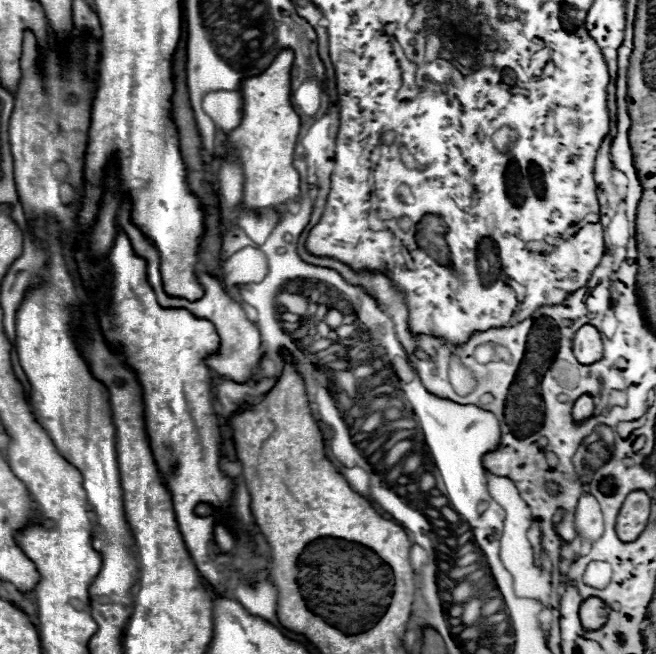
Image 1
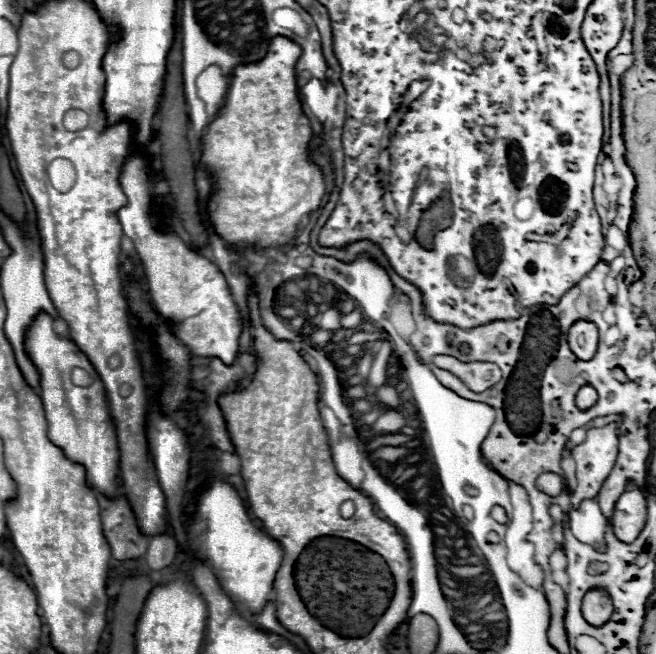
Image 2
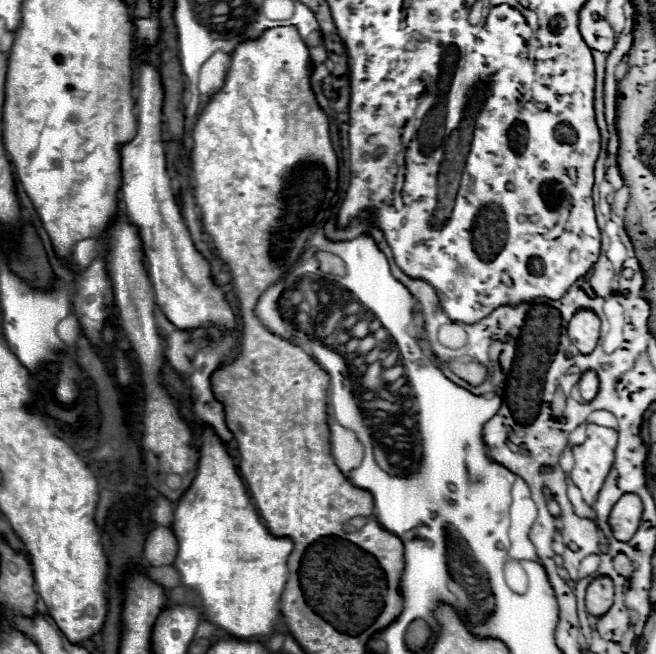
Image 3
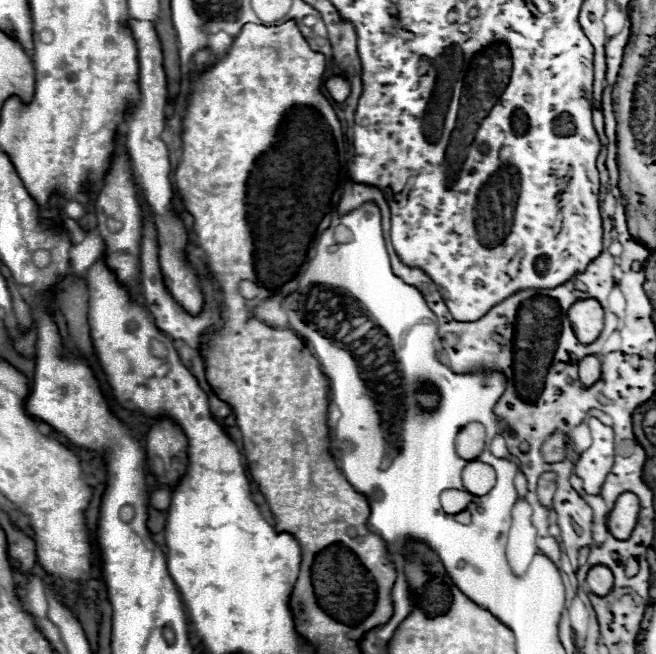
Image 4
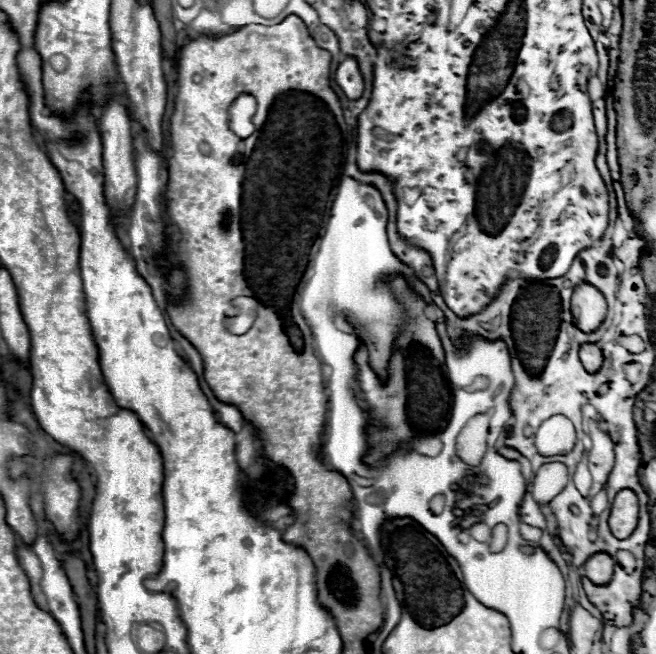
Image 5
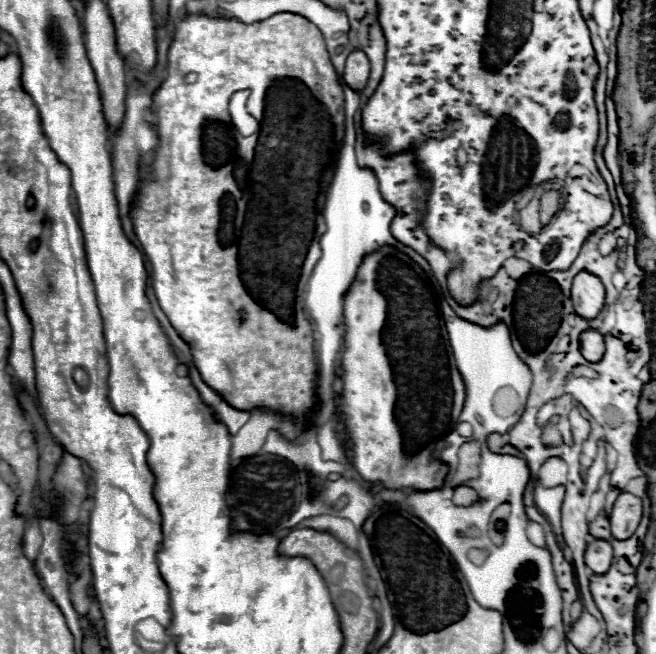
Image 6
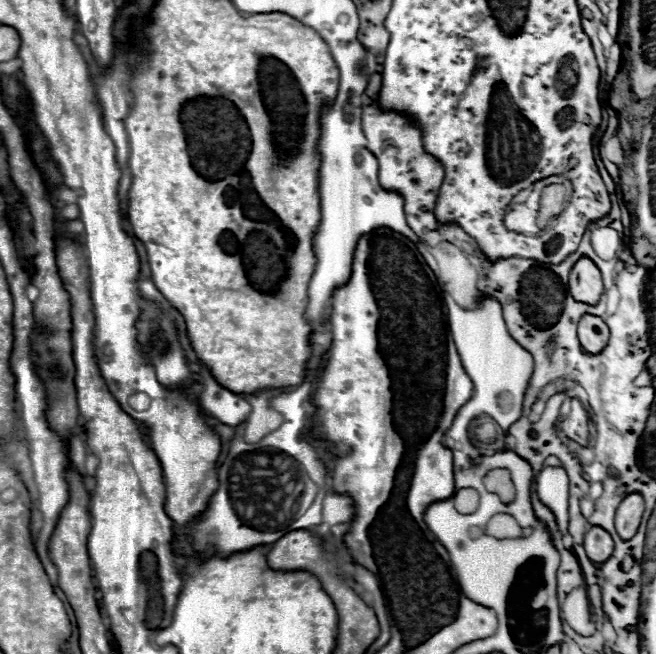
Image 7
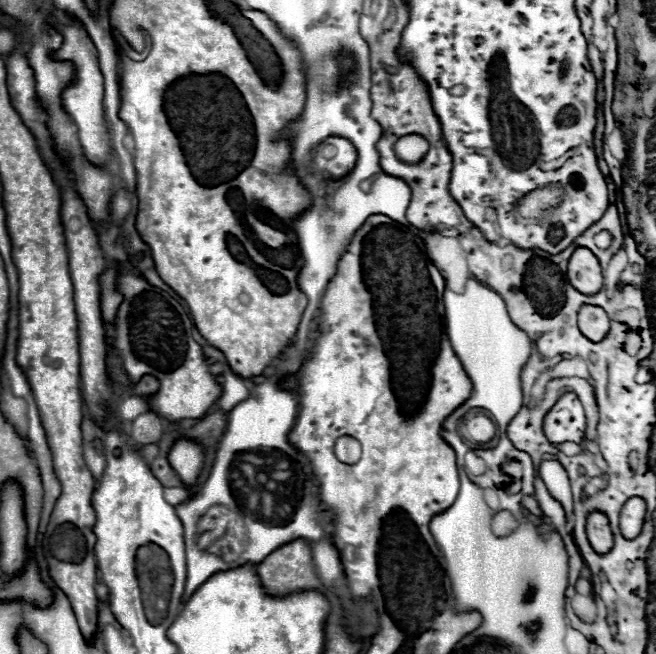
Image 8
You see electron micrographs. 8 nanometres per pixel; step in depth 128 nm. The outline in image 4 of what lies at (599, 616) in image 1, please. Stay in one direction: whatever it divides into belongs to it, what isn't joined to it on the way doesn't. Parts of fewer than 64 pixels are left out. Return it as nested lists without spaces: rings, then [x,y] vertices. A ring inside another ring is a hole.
[[[596,564],[588,570],[586,576],[586,586],[590,592],[598,594],[598,596],[606,596],[612,590],[612,582],[614,582],[614,574],[608,566],[604,564]]]

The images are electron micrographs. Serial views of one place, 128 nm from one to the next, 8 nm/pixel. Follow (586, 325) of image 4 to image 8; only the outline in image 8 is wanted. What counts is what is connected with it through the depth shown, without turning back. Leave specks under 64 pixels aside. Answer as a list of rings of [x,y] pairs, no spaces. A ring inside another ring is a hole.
[[[576,248],[568,262],[568,282],[584,294],[596,294],[602,288],[602,268],[596,254],[588,248]]]

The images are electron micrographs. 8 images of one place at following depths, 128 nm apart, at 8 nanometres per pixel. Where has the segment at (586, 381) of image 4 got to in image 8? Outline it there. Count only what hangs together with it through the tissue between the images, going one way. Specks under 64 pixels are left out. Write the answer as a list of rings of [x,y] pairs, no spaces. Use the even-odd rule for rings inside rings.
[[[582,304],[578,312],[578,328],[592,342],[600,342],[610,330],[608,314],[600,306]]]

